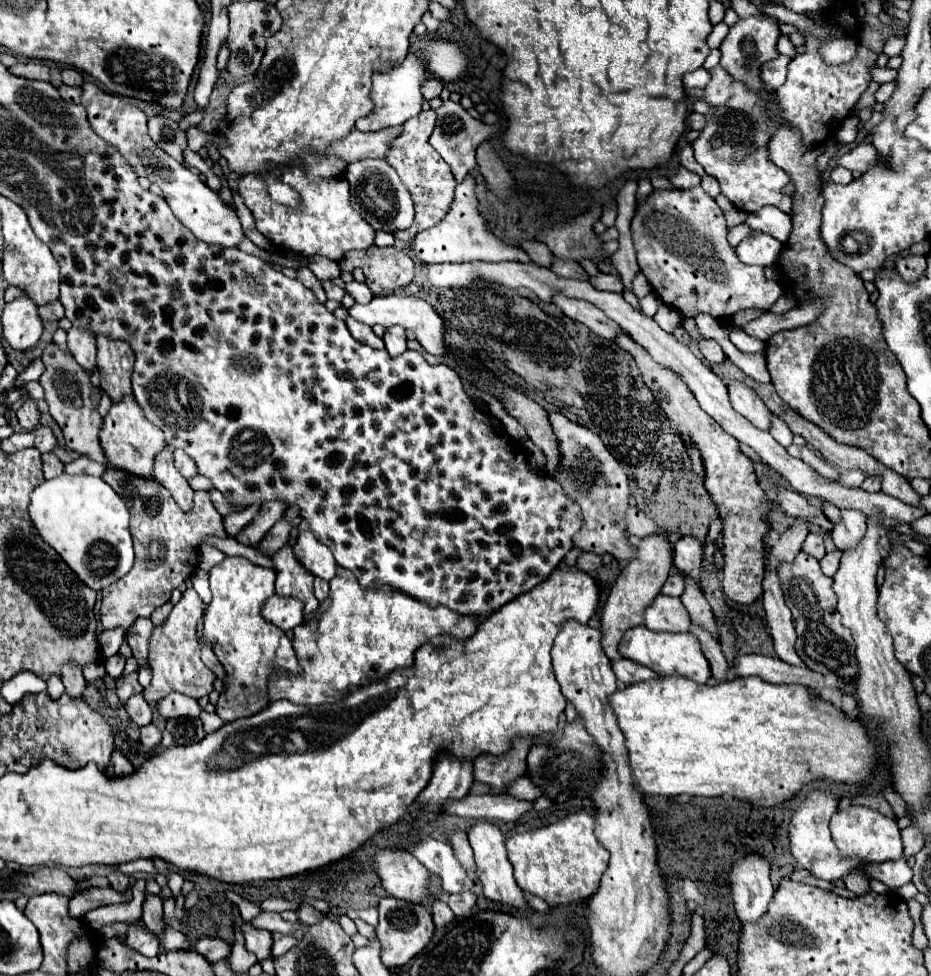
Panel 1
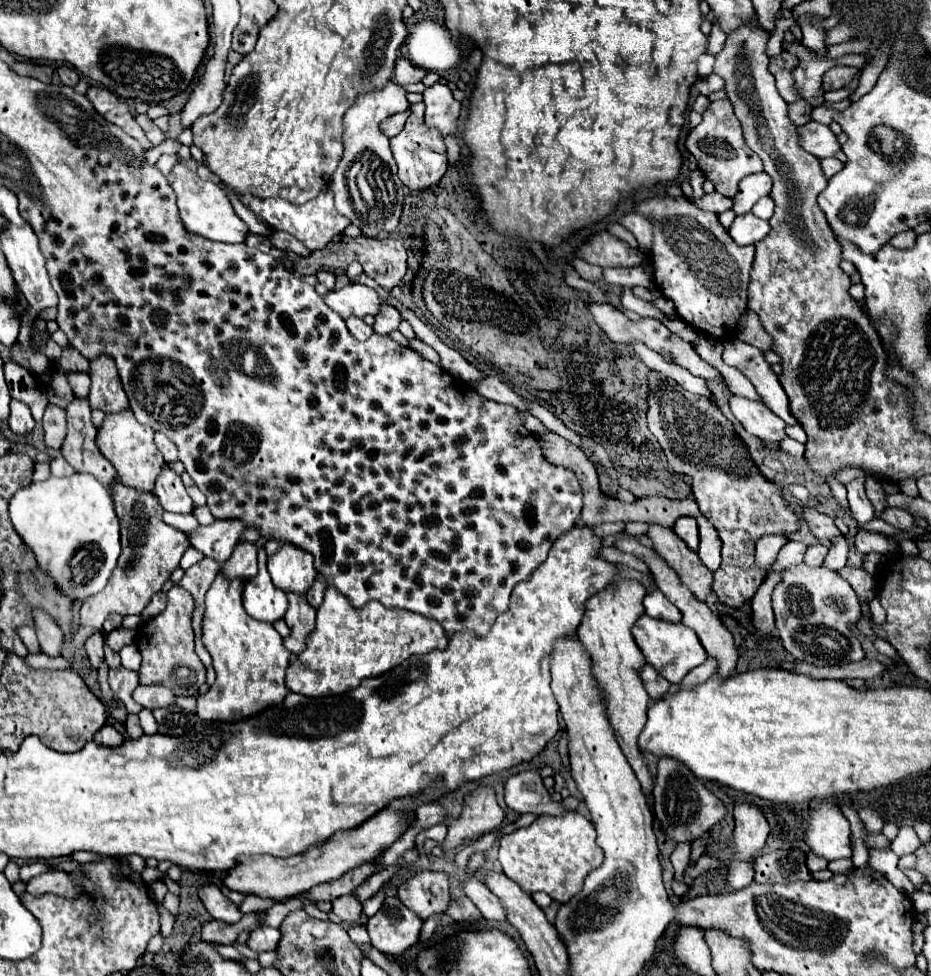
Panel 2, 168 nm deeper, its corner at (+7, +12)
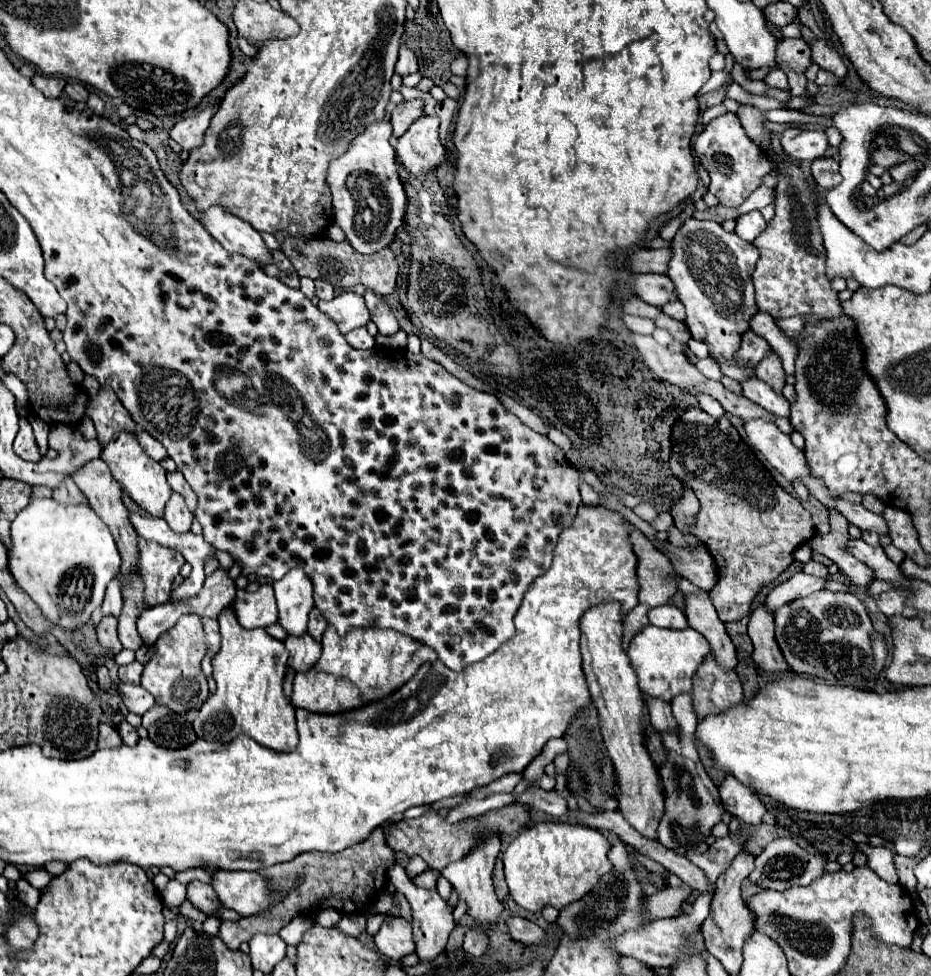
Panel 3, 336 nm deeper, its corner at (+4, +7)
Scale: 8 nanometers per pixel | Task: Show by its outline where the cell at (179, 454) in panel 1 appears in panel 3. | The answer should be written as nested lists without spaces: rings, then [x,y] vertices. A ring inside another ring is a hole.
[[[139,433],[139,443],[141,443],[141,447],[145,449],[145,453],[149,455],[149,457],[153,457],[155,461],[163,461],[163,459],[167,459],[167,451],[165,451],[165,447],[155,439],[155,437],[151,437],[149,433]]]

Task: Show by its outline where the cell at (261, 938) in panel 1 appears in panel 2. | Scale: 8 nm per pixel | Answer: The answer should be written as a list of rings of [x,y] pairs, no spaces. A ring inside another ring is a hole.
[[[204,884],[198,892],[204,908],[208,910],[208,914],[214,918],[214,920],[222,920],[222,922],[228,922],[228,924],[234,924],[242,918],[242,912],[238,910],[238,906],[228,900],[218,886],[214,884]]]

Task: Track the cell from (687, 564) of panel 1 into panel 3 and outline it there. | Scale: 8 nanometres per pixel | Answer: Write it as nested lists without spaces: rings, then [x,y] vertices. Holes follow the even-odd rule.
[[[685,489],[681,501],[671,509],[671,515],[673,515],[673,519],[675,519],[675,525],[677,525],[677,529],[679,529],[683,535],[687,535],[687,533],[691,531],[697,513],[699,513],[699,501],[697,501],[697,497],[693,495],[691,489]]]

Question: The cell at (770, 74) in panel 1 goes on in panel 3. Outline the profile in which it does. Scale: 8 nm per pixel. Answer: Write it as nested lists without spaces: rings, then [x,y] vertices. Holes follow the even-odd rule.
[[[777,67],[775,71],[771,71],[767,77],[765,77],[765,83],[769,87],[777,87],[777,89],[787,89],[787,75]]]

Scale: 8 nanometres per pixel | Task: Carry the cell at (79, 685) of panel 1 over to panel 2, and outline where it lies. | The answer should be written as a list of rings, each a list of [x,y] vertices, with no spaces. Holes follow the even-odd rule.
[[[34,610],[34,628],[42,652],[48,656],[60,656],[64,634],[62,630],[58,630],[54,618],[50,618],[50,614],[44,614],[44,610]]]

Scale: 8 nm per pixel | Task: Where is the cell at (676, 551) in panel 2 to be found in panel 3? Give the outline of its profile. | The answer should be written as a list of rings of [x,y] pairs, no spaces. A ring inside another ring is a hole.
[[[707,591],[685,595],[685,615],[689,627],[697,629],[709,641],[717,661],[727,669],[735,669],[735,645],[731,643],[723,621],[717,617],[717,609]]]

